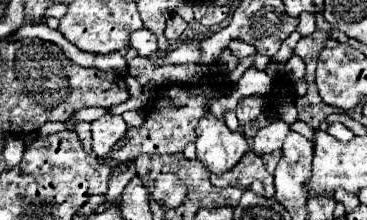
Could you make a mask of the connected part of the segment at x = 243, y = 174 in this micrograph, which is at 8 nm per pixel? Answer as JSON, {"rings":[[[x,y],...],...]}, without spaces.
{"rings":[[[246,152],[242,156],[242,160],[232,170],[228,170],[220,176],[212,174],[210,180],[218,188],[236,186],[236,188],[242,188],[242,190],[246,190],[254,180],[260,180],[264,184],[264,196],[266,198],[274,196],[274,178],[272,178],[272,174],[266,172],[262,158],[254,152]]]}

